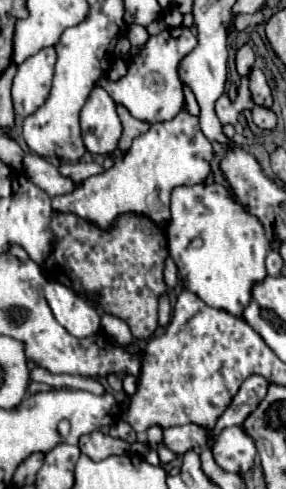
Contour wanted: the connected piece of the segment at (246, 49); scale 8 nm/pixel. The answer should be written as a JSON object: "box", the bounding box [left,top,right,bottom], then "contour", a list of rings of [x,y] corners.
{"box":[236,46,255,76],"contour":[[[240,46],[236,50],[236,70],[240,76],[248,76],[255,62],[255,54],[250,46]]]}

